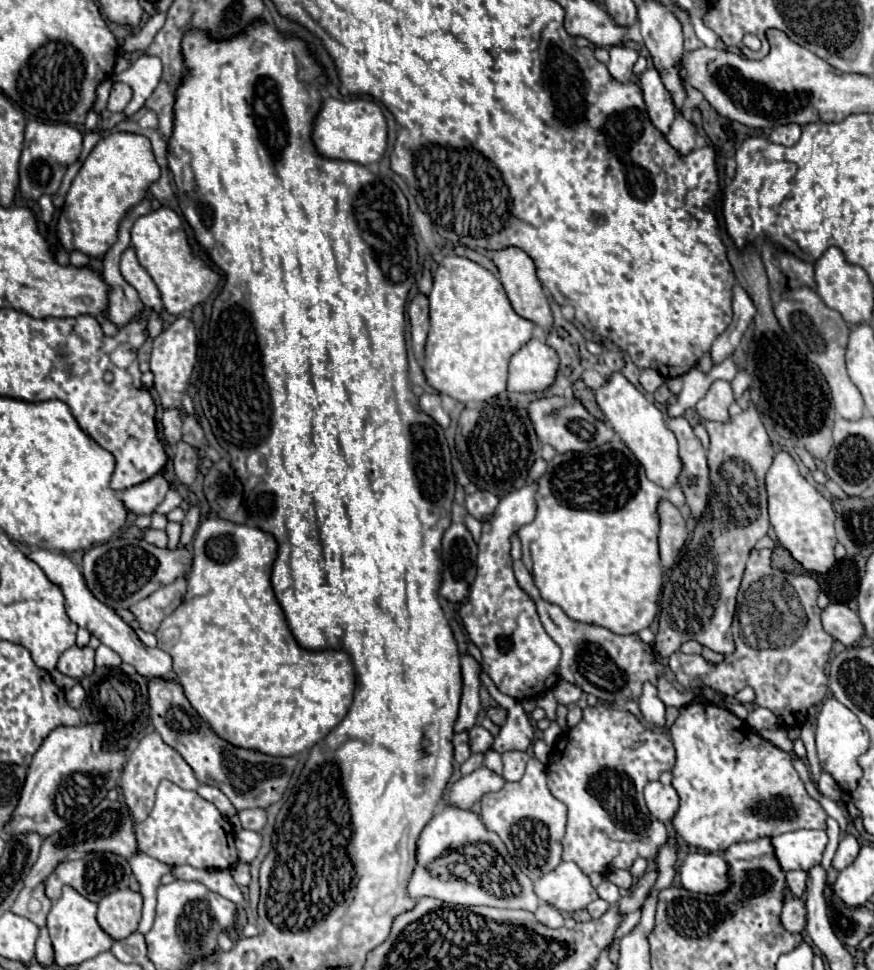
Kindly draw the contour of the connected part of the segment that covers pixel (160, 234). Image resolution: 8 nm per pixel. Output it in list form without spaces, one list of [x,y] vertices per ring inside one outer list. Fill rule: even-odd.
[[[161,206],[159,210],[153,210],[137,218],[137,222],[131,228],[131,244],[137,252],[141,266],[157,284],[163,306],[169,314],[177,316],[193,310],[193,306],[201,304],[215,290],[219,282],[219,274],[207,268],[199,258],[191,254],[181,218],[171,208]]]

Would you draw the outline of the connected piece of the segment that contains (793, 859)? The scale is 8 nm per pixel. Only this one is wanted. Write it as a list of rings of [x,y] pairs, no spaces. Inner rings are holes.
[[[795,830],[771,840],[775,854],[785,872],[789,870],[811,870],[821,864],[823,850],[827,846],[825,830]]]

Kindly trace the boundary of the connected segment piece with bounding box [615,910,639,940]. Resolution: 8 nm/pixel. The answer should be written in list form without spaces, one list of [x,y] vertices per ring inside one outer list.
[[[639,910],[637,912],[631,912],[631,916],[625,916],[625,920],[617,926],[615,930],[615,940],[619,940],[621,936],[625,936],[631,928],[635,928],[635,924],[639,922]]]

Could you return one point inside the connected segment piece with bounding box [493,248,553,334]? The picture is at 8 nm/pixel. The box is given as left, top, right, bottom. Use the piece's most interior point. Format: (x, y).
(516, 271)

